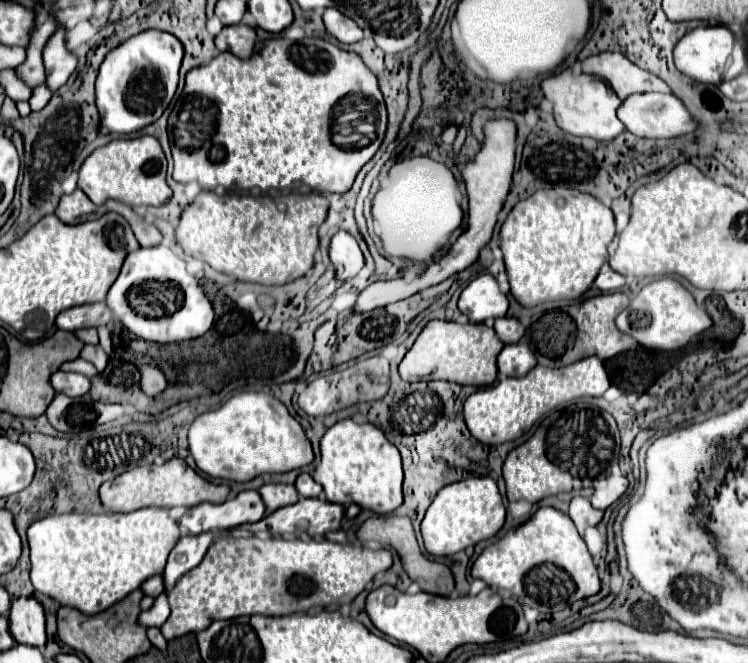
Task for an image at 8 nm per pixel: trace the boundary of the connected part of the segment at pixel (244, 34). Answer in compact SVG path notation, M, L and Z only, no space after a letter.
M230 25L216 35L216 47L220 51L230 51L240 59L250 59L256 45L256 31L248 25Z

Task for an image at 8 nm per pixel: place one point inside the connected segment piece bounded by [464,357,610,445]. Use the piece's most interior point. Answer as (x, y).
(505, 411)

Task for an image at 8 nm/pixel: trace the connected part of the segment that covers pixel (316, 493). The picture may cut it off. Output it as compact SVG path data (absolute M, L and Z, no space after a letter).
M308 473L298 475L296 489L298 489L300 497L322 497L322 485L318 485Z

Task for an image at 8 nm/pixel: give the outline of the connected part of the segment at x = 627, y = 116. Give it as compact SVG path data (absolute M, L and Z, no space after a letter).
M634 93L626 97L618 109L618 117L624 127L636 137L652 137L652 139L668 139L684 133L692 133L698 125L692 121L688 109L682 105L678 97L672 93Z

